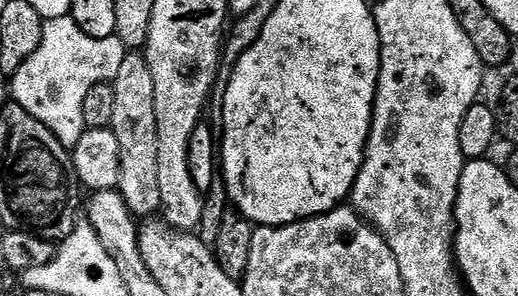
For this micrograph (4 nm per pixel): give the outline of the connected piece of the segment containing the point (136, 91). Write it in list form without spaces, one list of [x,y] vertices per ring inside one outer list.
[[[125,53],[122,68],[118,68],[118,76],[113,78],[111,86],[114,88],[114,120],[111,130],[118,136],[118,148],[122,160],[120,173],[120,195],[126,200],[130,212],[140,220],[148,220],[160,214],[162,195],[158,184],[158,120],[154,112],[154,76],[150,76],[148,61],[143,53]]]

